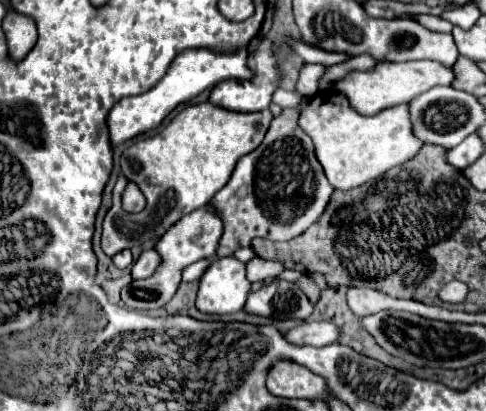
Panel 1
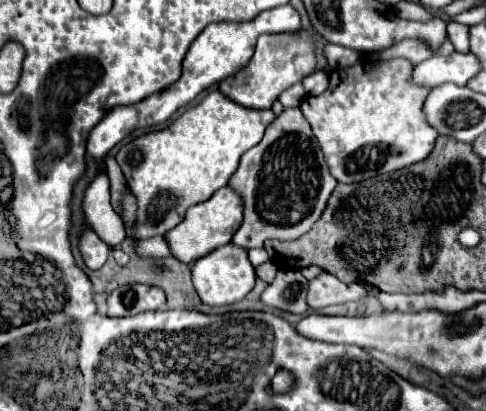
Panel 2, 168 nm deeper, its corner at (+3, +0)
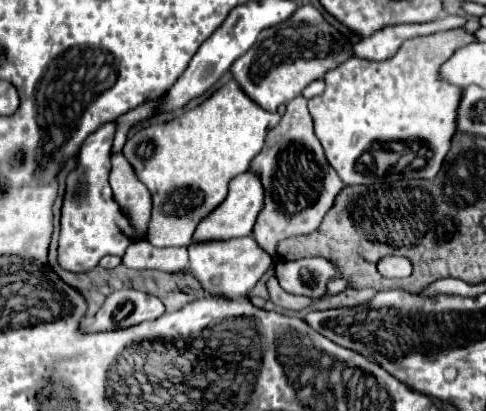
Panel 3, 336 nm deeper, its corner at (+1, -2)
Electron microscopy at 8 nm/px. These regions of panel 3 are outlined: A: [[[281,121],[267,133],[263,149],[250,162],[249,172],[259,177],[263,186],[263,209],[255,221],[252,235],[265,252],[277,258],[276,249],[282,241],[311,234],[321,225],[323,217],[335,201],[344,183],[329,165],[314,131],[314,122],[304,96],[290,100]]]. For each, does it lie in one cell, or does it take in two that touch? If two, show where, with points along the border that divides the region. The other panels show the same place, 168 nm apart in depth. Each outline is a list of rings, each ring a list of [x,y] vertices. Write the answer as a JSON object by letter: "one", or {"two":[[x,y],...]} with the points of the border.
{"A":"one"}

